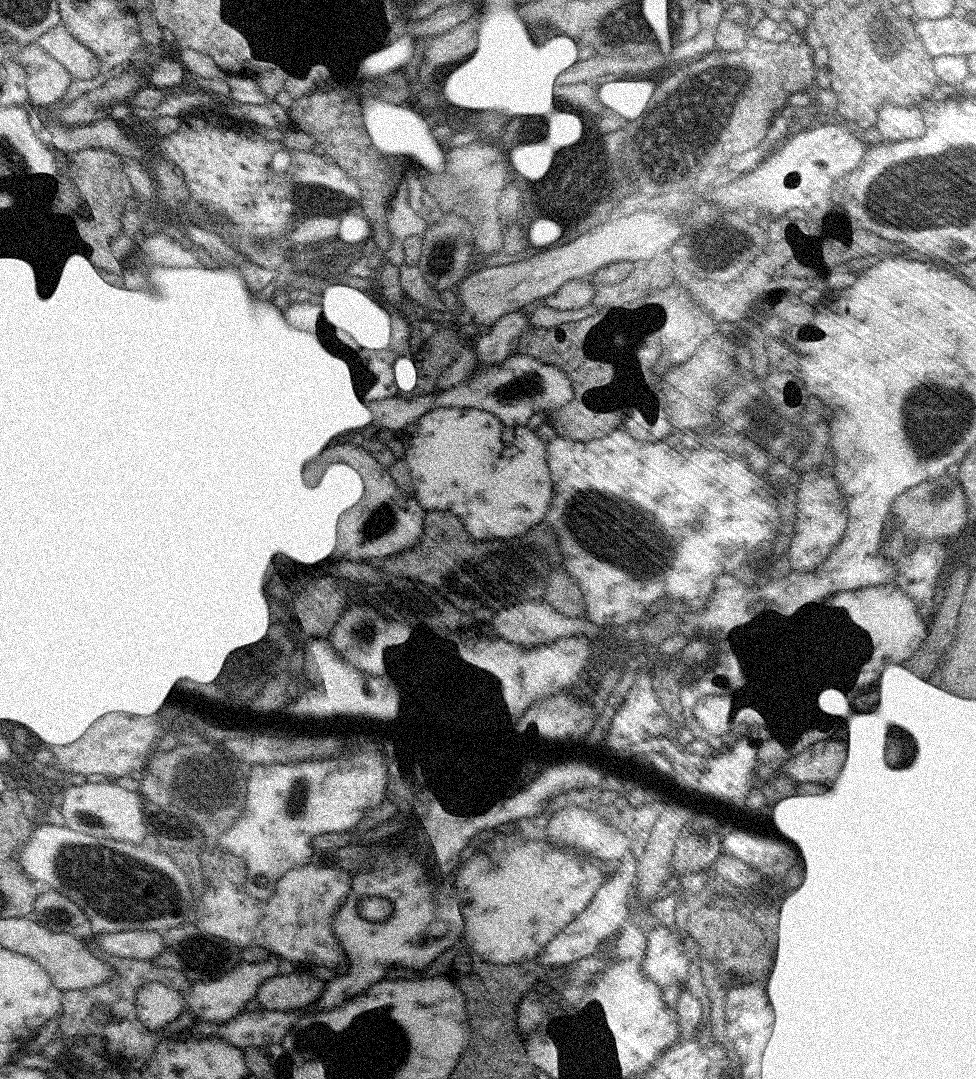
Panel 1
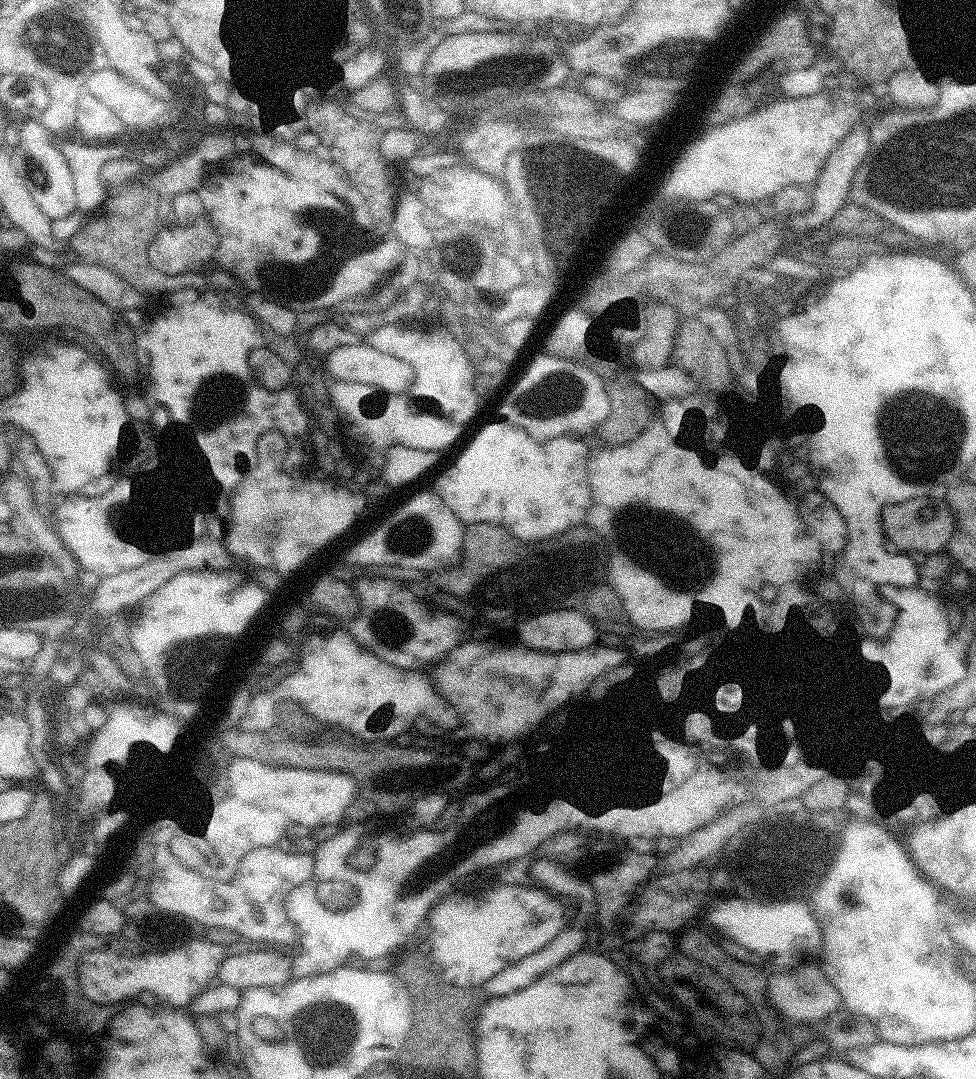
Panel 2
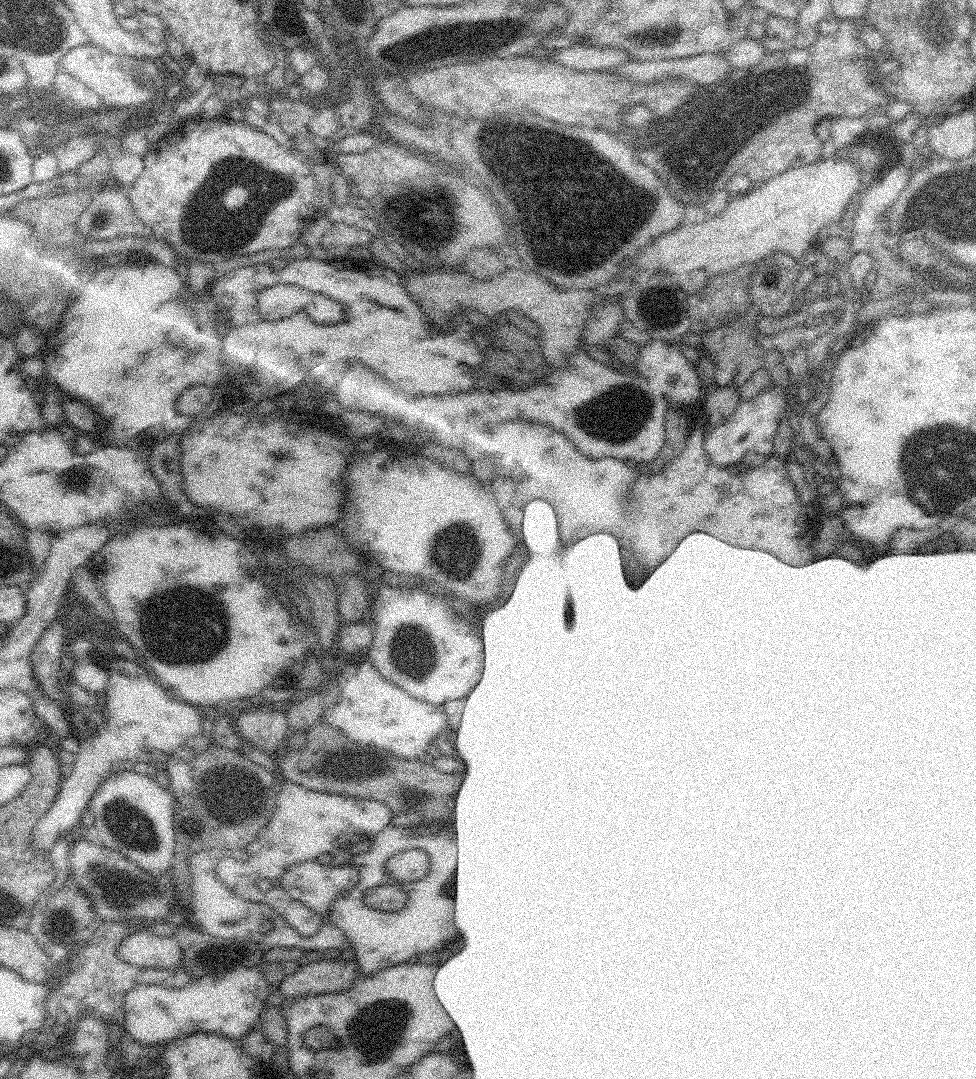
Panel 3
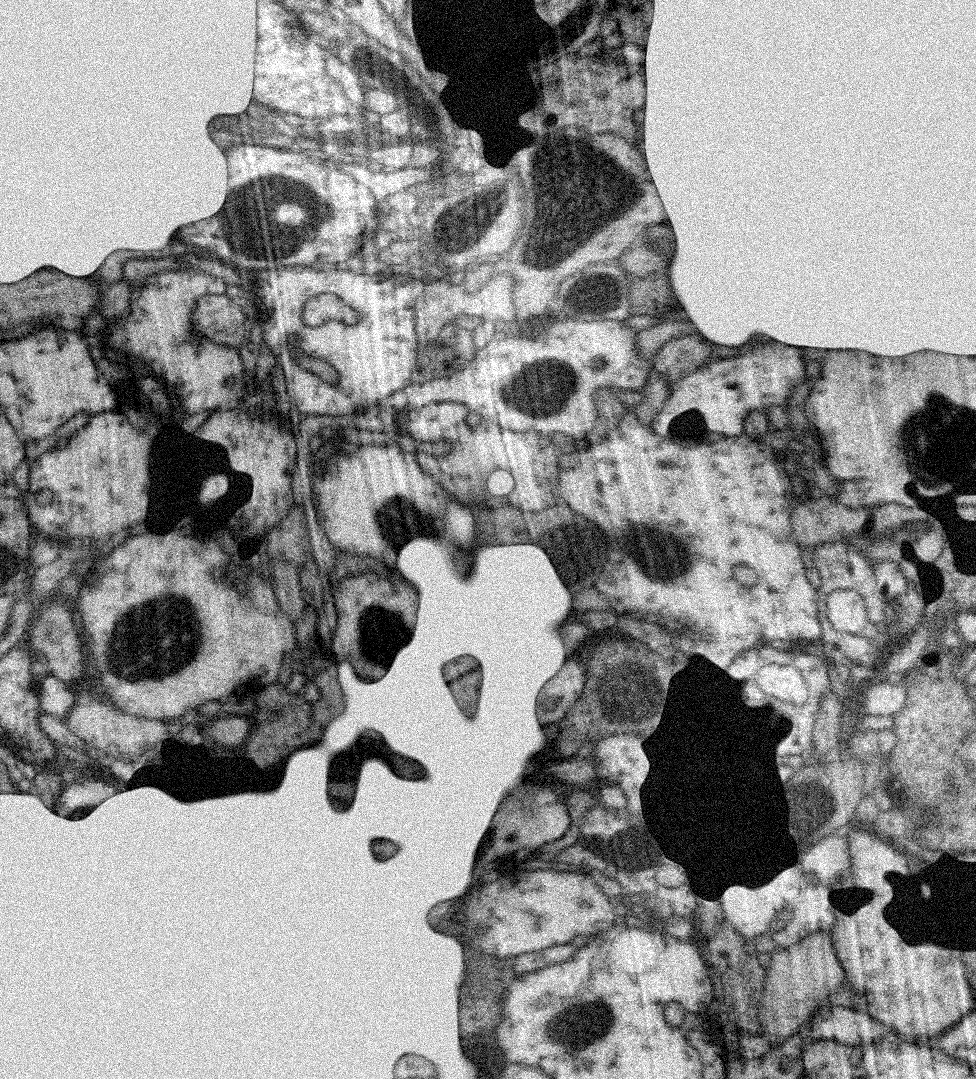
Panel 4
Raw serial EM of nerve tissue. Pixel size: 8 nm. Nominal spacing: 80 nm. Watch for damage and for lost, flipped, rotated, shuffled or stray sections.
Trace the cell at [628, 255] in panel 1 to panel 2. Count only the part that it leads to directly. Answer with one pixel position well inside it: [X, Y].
[784, 146]

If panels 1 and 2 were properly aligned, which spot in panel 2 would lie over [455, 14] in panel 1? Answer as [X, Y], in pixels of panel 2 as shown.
[448, 29]

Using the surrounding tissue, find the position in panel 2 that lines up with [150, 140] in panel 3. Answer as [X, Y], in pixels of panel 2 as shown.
[195, 173]

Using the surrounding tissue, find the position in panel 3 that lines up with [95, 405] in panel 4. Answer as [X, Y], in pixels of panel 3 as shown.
[25, 426]

